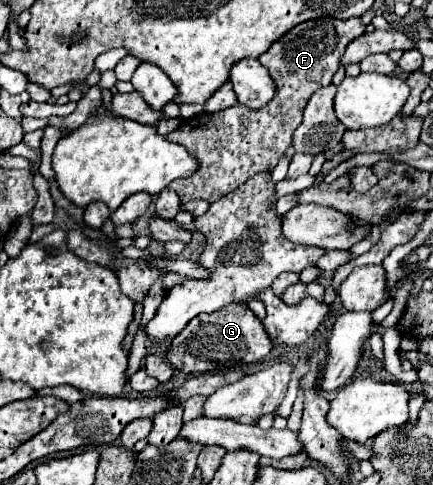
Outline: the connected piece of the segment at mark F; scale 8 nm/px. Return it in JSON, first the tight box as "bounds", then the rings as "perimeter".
{"bounds":[165,16,365,204],"perimeter":[[[321,16],[297,24],[281,40],[273,42],[271,48],[259,56],[259,62],[267,66],[269,76],[277,86],[273,100],[267,102],[263,110],[249,110],[247,106],[241,106],[241,102],[235,102],[231,108],[215,114],[205,112],[195,118],[181,120],[181,126],[169,132],[165,138],[185,146],[187,152],[199,162],[199,168],[185,180],[173,180],[167,188],[177,192],[183,204],[195,198],[215,202],[223,194],[229,194],[239,184],[249,180],[253,174],[271,172],[283,152],[291,146],[291,136],[301,124],[303,108],[309,96],[317,88],[331,84],[347,44],[363,32],[365,26],[359,18],[337,20]]]}

